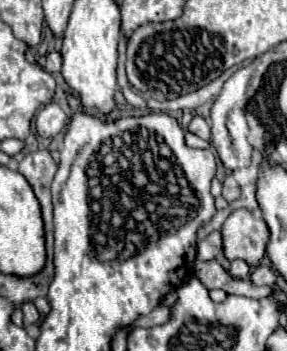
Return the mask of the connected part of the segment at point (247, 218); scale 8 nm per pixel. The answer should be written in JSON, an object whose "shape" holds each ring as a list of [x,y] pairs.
{"shape":[[[236,209],[222,225],[222,249],[228,261],[242,259],[248,265],[258,265],[266,253],[266,239],[266,223],[252,217],[248,209]]]}

